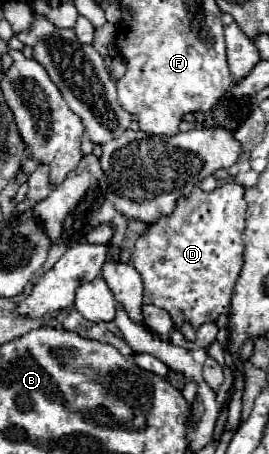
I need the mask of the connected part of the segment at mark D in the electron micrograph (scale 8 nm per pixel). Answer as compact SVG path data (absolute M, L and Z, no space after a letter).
M223 182L211 192L193 188L189 196L177 198L177 206L169 216L157 218L137 238L133 248L133 266L141 274L145 284L143 302L167 310L175 330L181 330L185 322L189 322L195 330L199 330L201 324L215 322L217 316L229 314L231 292L243 266L243 230L247 208L243 194L245 188L235 182Z

